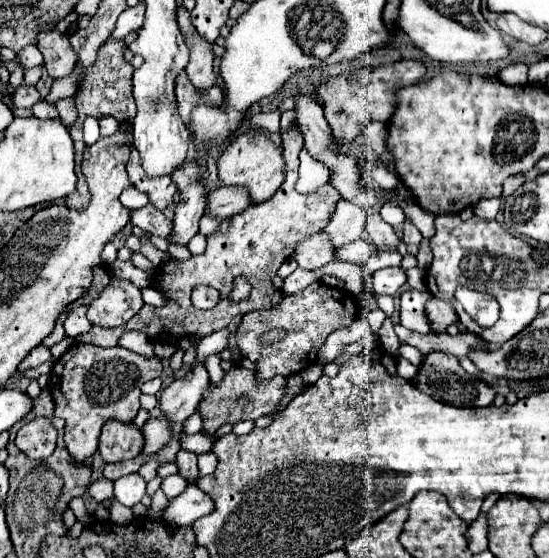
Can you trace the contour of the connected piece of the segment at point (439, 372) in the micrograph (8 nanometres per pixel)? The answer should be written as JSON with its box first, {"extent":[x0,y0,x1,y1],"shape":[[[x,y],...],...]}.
{"extent":[414,353,496,407],"shape":[[[432,353],[426,357],[422,367],[418,369],[418,377],[414,379],[414,385],[416,389],[420,389],[422,393],[430,395],[436,401],[442,401],[446,405],[460,405],[460,407],[488,407],[492,405],[496,395],[496,391],[488,383],[466,373],[454,355],[444,355],[444,353]]]}

